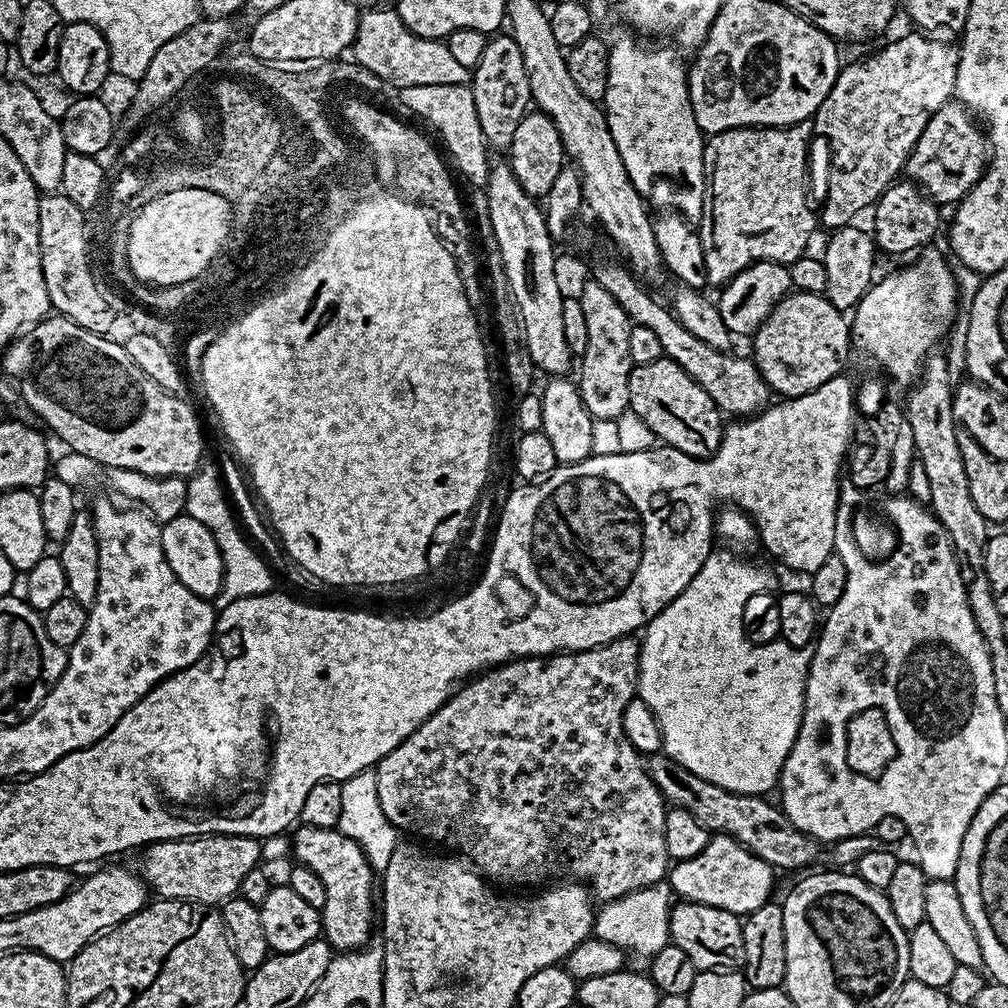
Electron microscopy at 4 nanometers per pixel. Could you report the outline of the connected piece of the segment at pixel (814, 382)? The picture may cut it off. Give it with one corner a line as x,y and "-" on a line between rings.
793,290
778,301
751,341
756,369
773,393
781,392
784,398
805,396
845,371
850,324
844,316
823,294

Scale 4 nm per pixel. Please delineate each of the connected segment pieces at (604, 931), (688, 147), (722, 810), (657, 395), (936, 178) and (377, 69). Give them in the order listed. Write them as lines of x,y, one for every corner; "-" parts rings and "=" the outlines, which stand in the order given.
667,882
651,884
649,888
640,888
620,900
612,900
595,913
595,939
623,948
625,953
637,952
640,956
651,958
670,943
668,917
674,907
674,893
=
628,36
611,41
608,50
608,85
602,101
602,111
608,117
608,129
614,138
614,146
618,146
626,174
630,174
630,182
634,182
638,194
653,209
671,210
689,222
696,222
704,213
706,136
700,131
688,97
686,64
680,61
681,53
675,47
672,48
660,48
655,52
652,48
643,48
638,41
631,40
=
667,754
659,755
647,757
646,767
648,775
652,777
656,787
660,790
661,796
664,797
669,805
685,808
687,812
694,814
697,822
707,828
709,833
733,836
742,847
749,848
758,858
762,858
766,863
772,865
773,869
804,868
800,870
808,870
813,867
811,864
820,856
821,841
815,840
812,836
808,836
802,830
794,827
773,801
772,805
768,798
764,796
747,796
746,794
731,792
720,786
714,786
712,782
706,782
702,778
695,776
690,770
686,770
681,764
673,764
672,759
=
667,358
637,364
633,367
628,385
630,411
638,414
646,426
650,426
657,441
678,449
682,454
695,456
697,460
706,460
716,453
726,427
725,421
720,421
721,410
714,398
710,398
710,394
706,394
706,390
702,390
702,386
698,386
698,382
694,382
686,370
682,370
682,366
=
959,102
944,104
930,118
930,122
926,122
926,130
922,130
914,150
904,164
903,175
915,184
933,204
955,206
980,181
985,170
983,163
956,164
960,160
956,147
964,148
967,144
983,145
985,140
985,133
977,127
973,117
969,115
963,104
=
392,6
372,8
361,15
360,28
356,31
356,40
352,43
350,52
355,63
370,70
370,74
377,76
385,85
393,84
393,89
396,90
410,86
458,86
468,84
470,80
470,69
461,66
450,55
447,43
443,39
431,40
414,34
404,25
402,18

